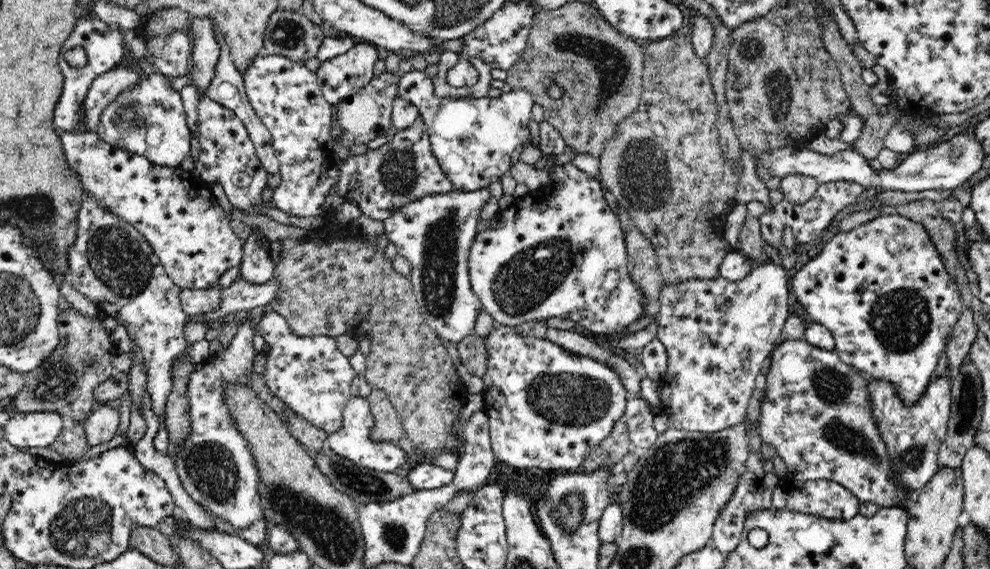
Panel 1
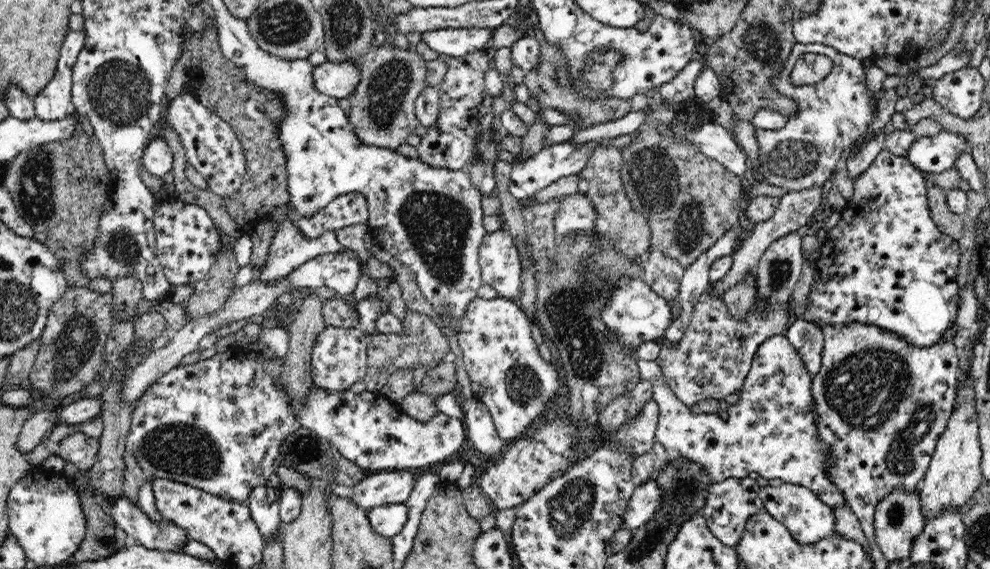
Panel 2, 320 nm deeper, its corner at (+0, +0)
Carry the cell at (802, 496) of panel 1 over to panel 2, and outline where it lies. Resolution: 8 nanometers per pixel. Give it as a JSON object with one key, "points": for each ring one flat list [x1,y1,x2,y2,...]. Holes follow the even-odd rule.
{"points":[[782,483,780,486,766,485,760,488,758,497,764,505,764,510,774,519,786,525,790,535,802,545,816,544,822,538,832,535,835,518,830,505,824,504,810,489,794,484]]}

